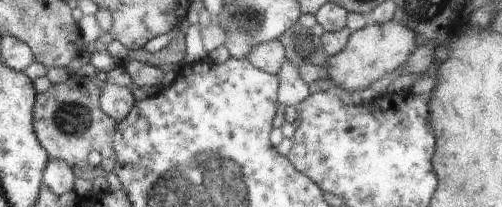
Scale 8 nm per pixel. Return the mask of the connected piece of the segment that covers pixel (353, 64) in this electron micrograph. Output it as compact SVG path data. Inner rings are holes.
M394 20L386 24L369 22L364 28L352 32L344 50L327 57L325 72L327 78L335 82L335 86L340 86L350 93L358 92L372 86L386 74L397 73L415 48L416 34L409 26L402 26Z

